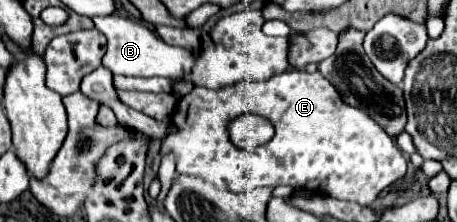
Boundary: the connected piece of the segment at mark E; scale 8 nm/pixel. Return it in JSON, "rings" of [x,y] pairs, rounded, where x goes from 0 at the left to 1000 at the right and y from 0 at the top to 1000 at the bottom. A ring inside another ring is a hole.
{"rings":[[[624,315],[619,333],[606,333],[584,369],[523,369],[523,387],[505,387],[505,405],[453,405],[427,387],[414,432],[405,423],[387,459],[374,559],[383,568],[383,595],[357,622],[352,703],[383,703],[387,784],[435,793],[484,856],[532,865],[558,838],[628,829],[646,856],[676,856],[807,928],[834,856],[882,802],[895,757],[891,712],[882,712],[882,685],[869,667],[860,622],[838,604],[838,577],[829,577],[821,541],[803,532],[794,495],[759,477],[702,324],[676,333],[667,315]],[[536,505],[584,532],[602,577],[602,613],[571,658],[584,685],[575,721],[562,721],[562,667],[532,676],[501,631],[501,559]]]}

